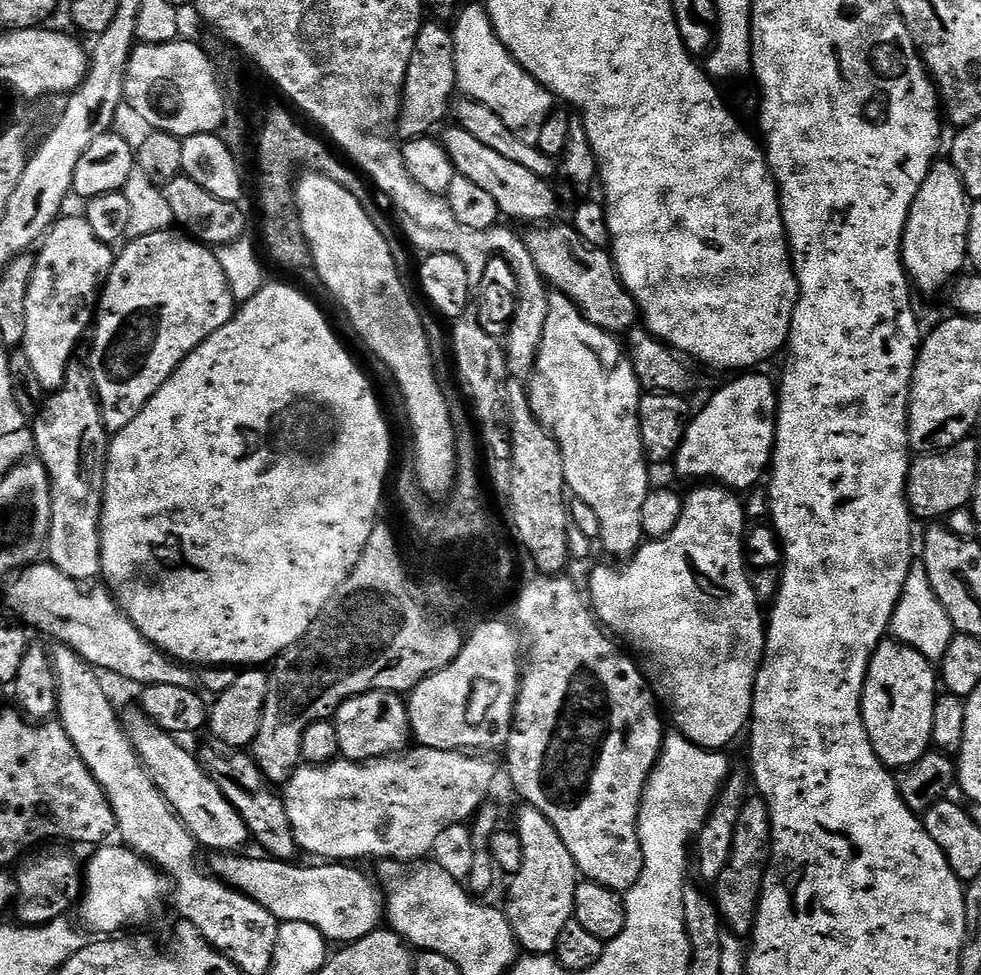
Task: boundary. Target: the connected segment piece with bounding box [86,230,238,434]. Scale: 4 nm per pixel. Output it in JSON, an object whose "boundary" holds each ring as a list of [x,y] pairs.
{"boundary":[[[165,230],[128,240],[120,250],[112,261],[112,273],[104,281],[94,313],[92,357],[86,360],[92,373],[96,399],[100,401],[100,416],[112,434],[130,426],[146,402],[150,402],[157,390],[172,377],[176,367],[197,346],[206,342],[206,338],[226,326],[238,311],[238,302],[232,297],[219,255],[209,245],[179,231]]]}

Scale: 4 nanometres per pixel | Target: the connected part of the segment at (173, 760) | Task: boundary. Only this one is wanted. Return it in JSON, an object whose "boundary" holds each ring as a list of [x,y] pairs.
{"boundary":[[[133,710],[129,716],[125,715],[122,723],[150,778],[156,783],[177,818],[188,827],[201,849],[213,848],[211,851],[216,854],[232,854],[243,849],[240,847],[244,843],[249,843],[246,822],[242,822],[242,818],[236,813],[234,806],[230,806],[222,790],[218,790],[215,782],[205,774],[199,759],[193,753],[191,756],[180,745],[183,743],[177,737],[171,732],[162,731],[139,710]]]}

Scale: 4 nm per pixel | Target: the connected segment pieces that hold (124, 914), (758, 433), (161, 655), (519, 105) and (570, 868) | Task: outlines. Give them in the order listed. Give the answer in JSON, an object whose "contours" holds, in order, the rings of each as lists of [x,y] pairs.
{"contours":[[[[100,846],[82,872],[82,899],[80,916],[96,934],[116,934],[119,928],[140,924],[166,896],[166,880],[155,864],[149,864],[143,856],[127,846],[108,848]]],[[[740,374],[737,380],[724,384],[704,404],[700,413],[688,421],[688,429],[675,454],[676,472],[684,480],[692,482],[715,482],[729,490],[752,488],[765,479],[772,462],[772,450],[776,446],[776,410],[778,407],[778,388],[764,376]]],[[[47,562],[29,564],[15,573],[7,584],[8,608],[19,623],[54,636],[59,645],[77,652],[93,668],[105,668],[135,686],[182,686],[185,690],[197,687],[197,673],[147,640],[120,609],[107,587],[85,586]]],[[[483,3],[468,4],[455,13],[456,24],[451,25],[454,38],[454,66],[459,91],[469,100],[485,104],[510,130],[526,142],[535,144],[542,122],[554,111],[551,92],[536,81],[512,55],[498,38]]],[[[521,807],[514,831],[522,842],[522,866],[511,877],[506,915],[516,935],[517,945],[528,954],[555,953],[562,926],[573,920],[574,890],[578,873],[566,842],[558,838],[558,830],[536,808]]]]}

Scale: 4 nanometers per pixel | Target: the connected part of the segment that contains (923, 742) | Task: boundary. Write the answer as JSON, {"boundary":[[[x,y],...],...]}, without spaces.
{"boundary":[[[895,638],[881,640],[868,663],[860,709],[874,754],[878,754],[889,770],[899,770],[918,762],[918,758],[933,747],[932,727],[937,697],[938,672],[933,661]]]}

